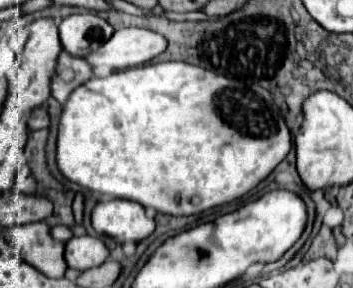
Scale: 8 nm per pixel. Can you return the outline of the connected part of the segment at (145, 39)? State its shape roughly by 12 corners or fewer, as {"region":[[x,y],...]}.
{"region":[[121,28],[87,54],[91,68],[145,64],[167,40],[145,28]]}

